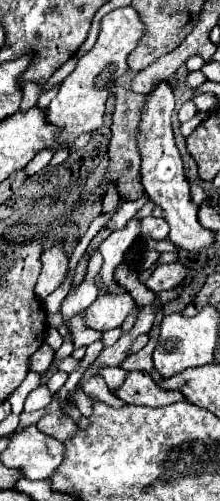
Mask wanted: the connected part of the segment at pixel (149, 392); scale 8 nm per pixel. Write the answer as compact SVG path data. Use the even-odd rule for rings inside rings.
M147 371L127 373L123 387L115 395L125 403L147 407L167 407L177 401L187 401L185 395L181 395L179 391L165 391L159 385L155 385L155 381Z

